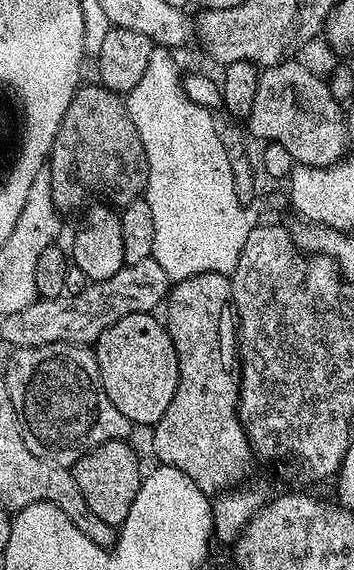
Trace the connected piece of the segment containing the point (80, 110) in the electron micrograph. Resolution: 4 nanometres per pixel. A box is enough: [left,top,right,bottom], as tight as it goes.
[46,83,148,215]

